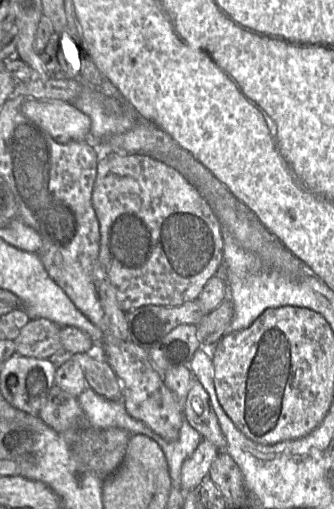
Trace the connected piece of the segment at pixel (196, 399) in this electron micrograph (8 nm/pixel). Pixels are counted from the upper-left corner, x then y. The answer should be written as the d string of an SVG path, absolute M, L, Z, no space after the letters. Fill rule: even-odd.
M194 380L184 405L185 420L219 451L226 452L227 442L213 410L210 398L199 381Z

